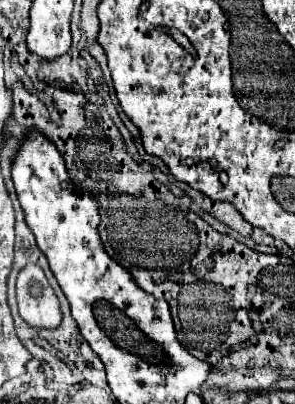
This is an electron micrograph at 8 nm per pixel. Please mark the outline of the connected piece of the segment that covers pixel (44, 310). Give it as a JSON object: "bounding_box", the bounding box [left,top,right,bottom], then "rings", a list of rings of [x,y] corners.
{"bounding_box":[17,265,61,329],"rings":[[[25,265],[17,277],[19,315],[33,327],[53,329],[61,323],[59,299],[55,297],[43,269]]]}

